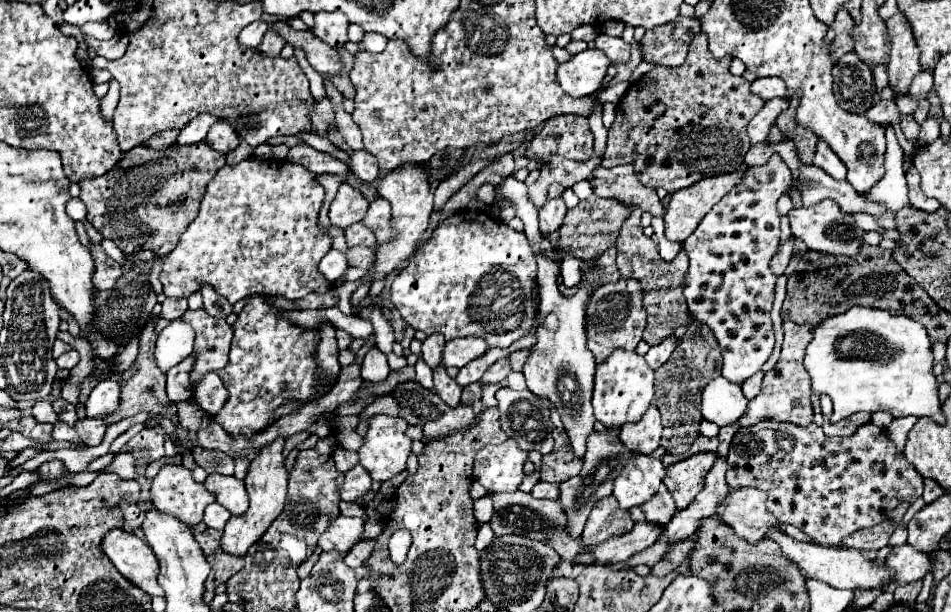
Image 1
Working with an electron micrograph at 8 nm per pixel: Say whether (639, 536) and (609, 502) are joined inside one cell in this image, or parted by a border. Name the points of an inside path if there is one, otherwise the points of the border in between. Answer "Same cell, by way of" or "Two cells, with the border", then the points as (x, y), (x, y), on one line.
Two cells, with the border (596, 563), (591, 550), (605, 542), (605, 540), (609, 540), (609, 538), (628, 534), (633, 529), (634, 523)

